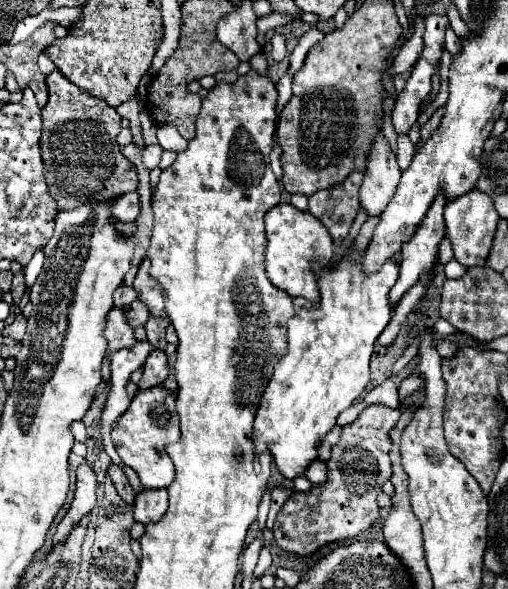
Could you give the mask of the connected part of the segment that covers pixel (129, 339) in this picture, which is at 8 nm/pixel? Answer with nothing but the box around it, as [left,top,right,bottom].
[104,308,136,358]

